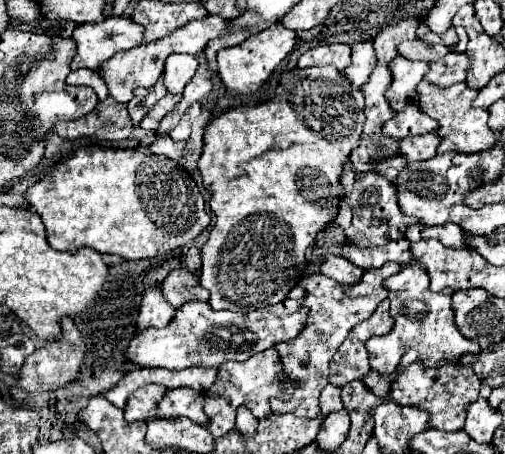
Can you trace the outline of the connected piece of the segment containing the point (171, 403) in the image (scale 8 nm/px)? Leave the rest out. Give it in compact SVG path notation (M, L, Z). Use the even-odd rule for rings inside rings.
M187 386L169 388L157 406L157 416L159 418L187 416L197 424L205 424L207 416L203 414L203 394Z

